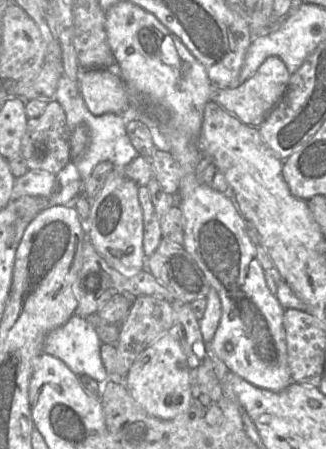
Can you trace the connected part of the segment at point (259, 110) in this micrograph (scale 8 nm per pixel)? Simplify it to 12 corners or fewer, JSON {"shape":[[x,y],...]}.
{"shape":[[269,56],[239,86],[212,83],[211,100],[258,126],[291,74]]}

